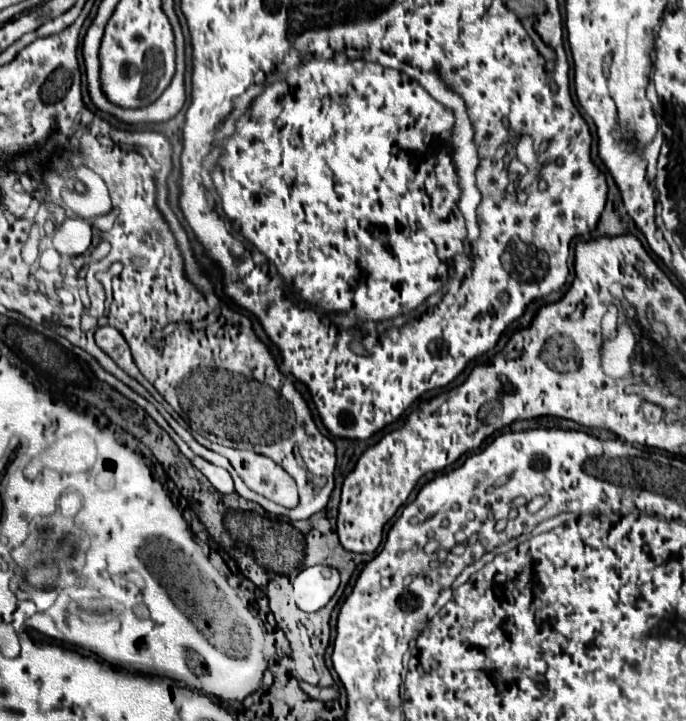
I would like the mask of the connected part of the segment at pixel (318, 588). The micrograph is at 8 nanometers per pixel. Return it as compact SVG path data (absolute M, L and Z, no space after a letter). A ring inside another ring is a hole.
M312 566L294 578L294 598L300 610L318 612L328 604L340 584L340 574L330 566Z

